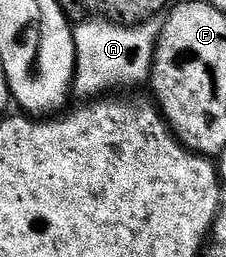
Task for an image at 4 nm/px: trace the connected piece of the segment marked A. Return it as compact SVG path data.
M101 18L79 21L73 27L76 58L73 93L81 98L96 98L117 91L116 88L147 83L162 27L163 23L156 18L133 24Z

